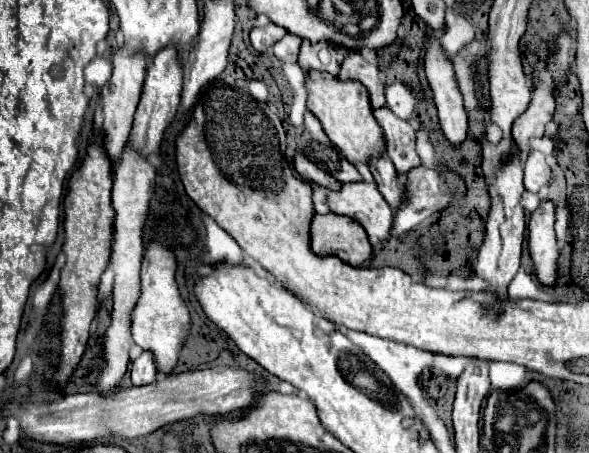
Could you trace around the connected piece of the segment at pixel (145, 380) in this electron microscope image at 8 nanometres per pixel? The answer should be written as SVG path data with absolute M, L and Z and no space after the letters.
M141 354L135 362L133 362L133 370L131 370L131 382L133 386L143 386L143 384L153 384L155 382L155 366L153 366L153 358L151 354Z

